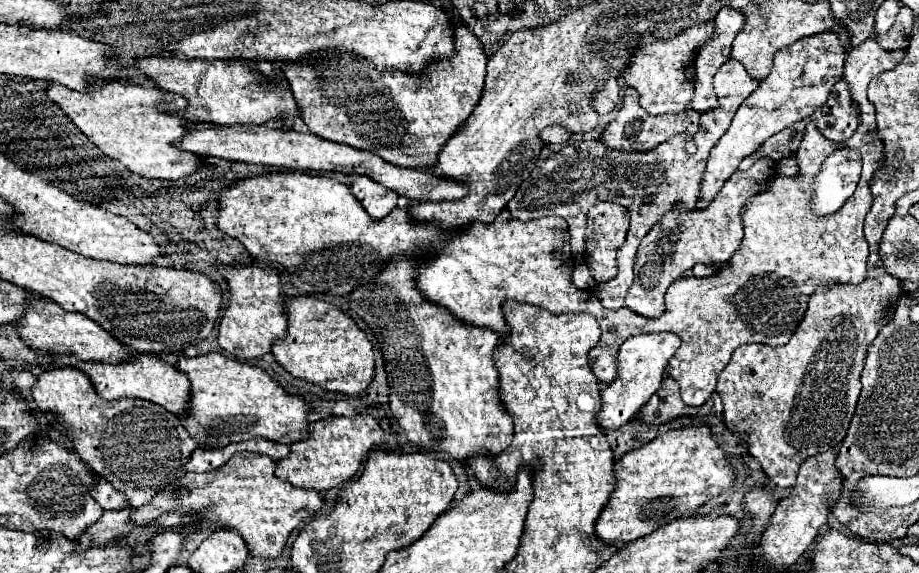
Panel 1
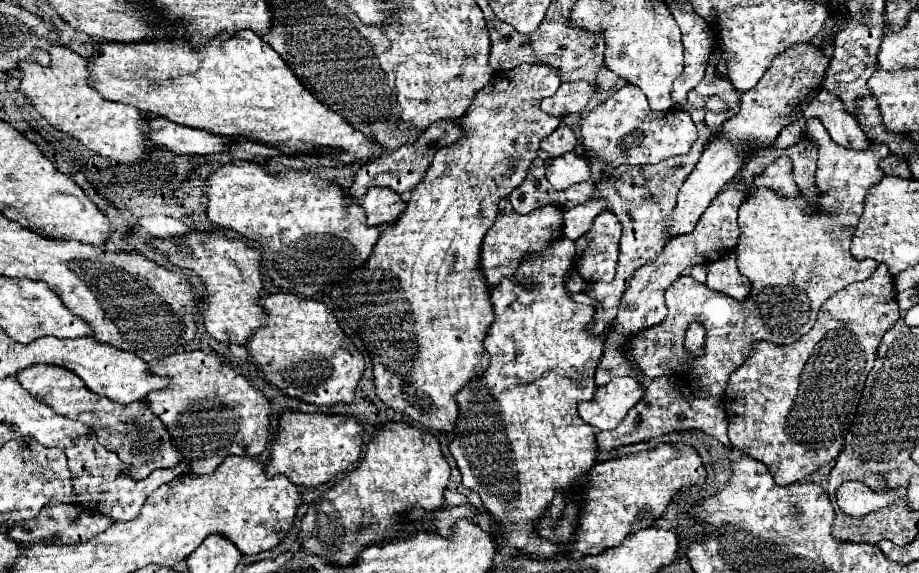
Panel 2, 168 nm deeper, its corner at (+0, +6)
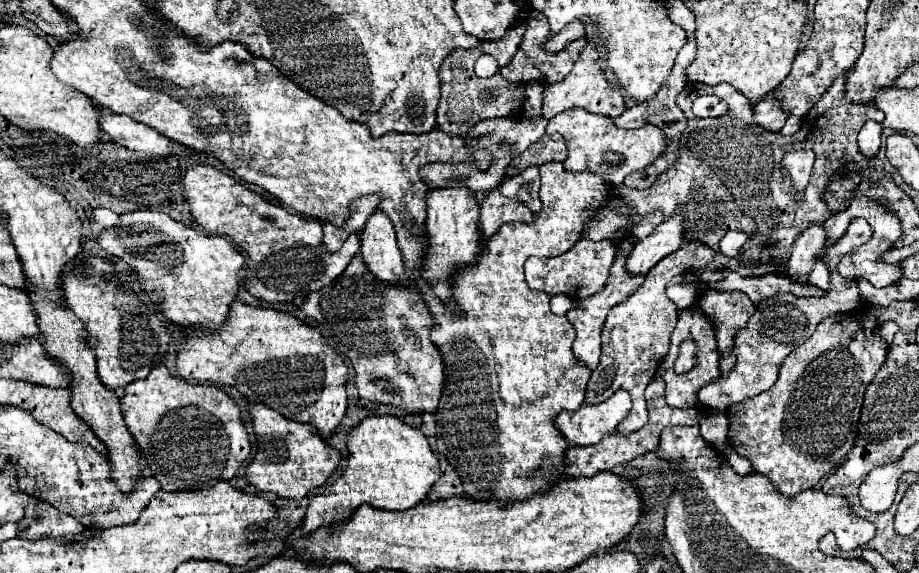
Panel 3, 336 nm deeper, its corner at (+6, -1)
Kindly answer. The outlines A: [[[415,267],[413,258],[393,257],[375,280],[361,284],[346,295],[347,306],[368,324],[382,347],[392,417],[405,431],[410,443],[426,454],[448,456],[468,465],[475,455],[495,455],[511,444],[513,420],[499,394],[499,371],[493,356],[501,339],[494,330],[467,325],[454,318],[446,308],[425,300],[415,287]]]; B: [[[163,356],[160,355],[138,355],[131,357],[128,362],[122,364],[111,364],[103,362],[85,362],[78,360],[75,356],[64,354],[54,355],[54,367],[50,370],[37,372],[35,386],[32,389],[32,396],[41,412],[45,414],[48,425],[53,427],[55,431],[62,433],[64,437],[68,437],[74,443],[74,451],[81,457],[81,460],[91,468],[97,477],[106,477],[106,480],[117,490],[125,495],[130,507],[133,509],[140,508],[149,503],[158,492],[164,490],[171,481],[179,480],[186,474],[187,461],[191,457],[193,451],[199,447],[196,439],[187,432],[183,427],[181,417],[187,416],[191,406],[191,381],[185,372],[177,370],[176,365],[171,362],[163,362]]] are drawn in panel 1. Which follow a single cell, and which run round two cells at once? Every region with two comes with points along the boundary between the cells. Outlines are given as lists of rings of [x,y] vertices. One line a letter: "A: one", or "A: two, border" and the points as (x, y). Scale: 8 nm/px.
A: one
B: two, border (55, 366), (73, 365), (80, 369), (105, 399), (123, 396), (147, 399), (180, 417)

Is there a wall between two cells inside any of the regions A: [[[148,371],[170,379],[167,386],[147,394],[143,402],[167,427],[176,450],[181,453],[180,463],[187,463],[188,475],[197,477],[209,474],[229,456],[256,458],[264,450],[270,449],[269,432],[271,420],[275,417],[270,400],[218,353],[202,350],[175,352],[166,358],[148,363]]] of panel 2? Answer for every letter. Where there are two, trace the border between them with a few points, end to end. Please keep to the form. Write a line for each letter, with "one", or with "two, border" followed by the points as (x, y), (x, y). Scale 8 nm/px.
A: one

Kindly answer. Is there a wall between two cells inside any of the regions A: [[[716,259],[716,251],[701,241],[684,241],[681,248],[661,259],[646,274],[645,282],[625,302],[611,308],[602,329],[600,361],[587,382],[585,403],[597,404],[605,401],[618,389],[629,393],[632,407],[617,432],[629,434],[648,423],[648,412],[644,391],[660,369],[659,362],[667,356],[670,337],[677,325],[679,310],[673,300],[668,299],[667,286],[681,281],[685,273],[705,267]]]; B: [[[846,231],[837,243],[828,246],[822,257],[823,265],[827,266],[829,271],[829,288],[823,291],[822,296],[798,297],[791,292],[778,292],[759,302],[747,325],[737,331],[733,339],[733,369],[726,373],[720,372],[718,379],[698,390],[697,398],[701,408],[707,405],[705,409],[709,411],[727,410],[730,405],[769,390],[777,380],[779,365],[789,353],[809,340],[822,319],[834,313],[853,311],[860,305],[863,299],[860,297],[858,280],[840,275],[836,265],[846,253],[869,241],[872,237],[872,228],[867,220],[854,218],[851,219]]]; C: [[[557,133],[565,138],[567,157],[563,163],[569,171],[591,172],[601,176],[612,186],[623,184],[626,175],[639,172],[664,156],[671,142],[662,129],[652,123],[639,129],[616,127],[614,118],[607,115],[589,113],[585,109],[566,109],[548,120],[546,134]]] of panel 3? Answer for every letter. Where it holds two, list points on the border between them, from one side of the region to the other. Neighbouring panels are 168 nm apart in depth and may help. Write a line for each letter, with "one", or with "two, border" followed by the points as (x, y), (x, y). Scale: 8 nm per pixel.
A: one
B: one
C: one

